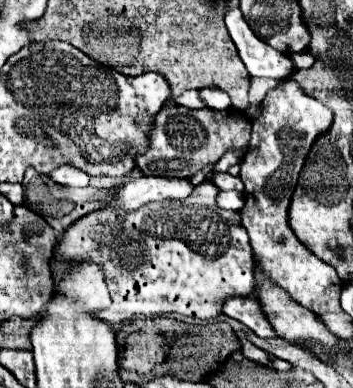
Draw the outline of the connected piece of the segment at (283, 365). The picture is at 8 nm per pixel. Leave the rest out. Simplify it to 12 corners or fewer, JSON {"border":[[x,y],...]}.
{"border":[[248,339],[242,341],[246,359],[258,365],[288,371],[290,363],[268,355]]}

